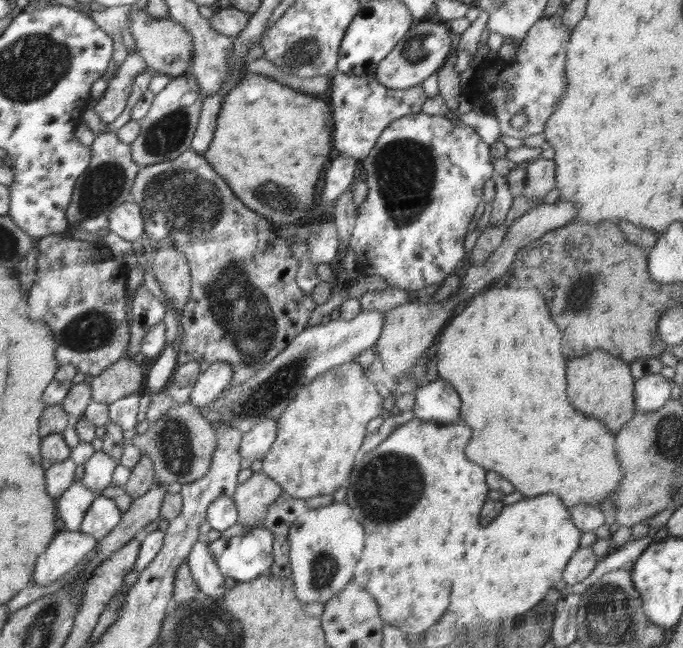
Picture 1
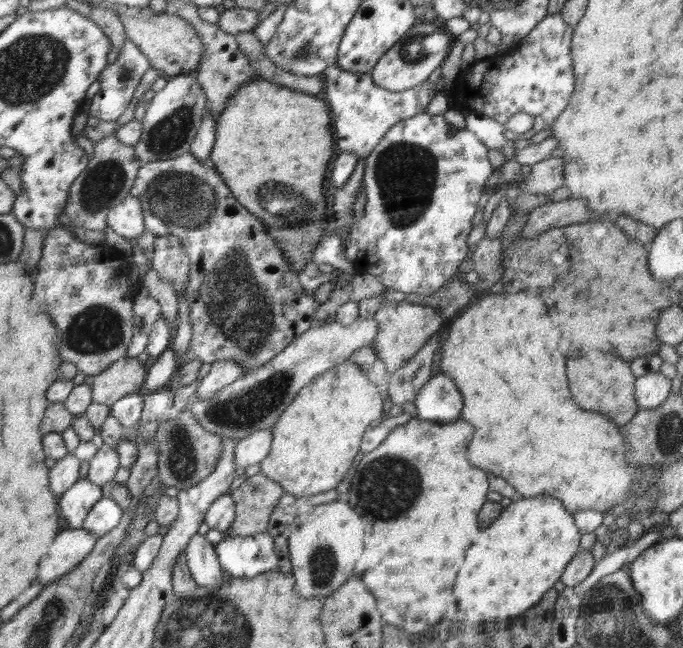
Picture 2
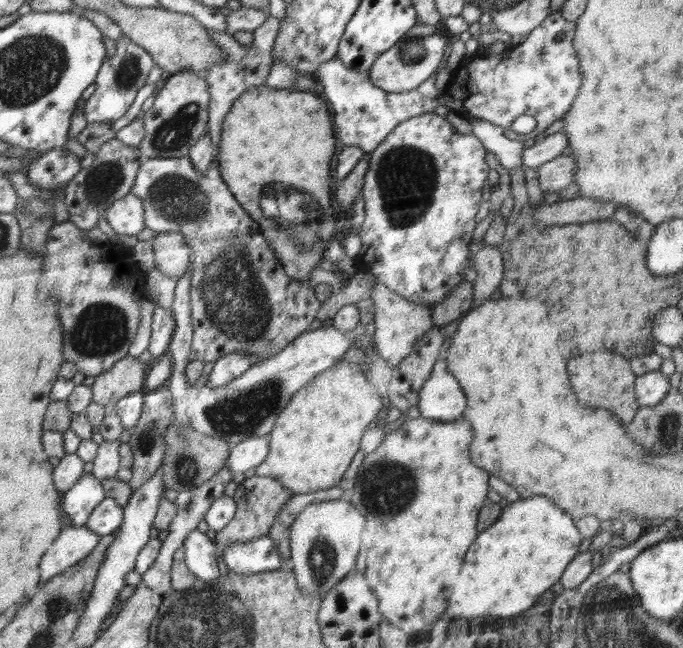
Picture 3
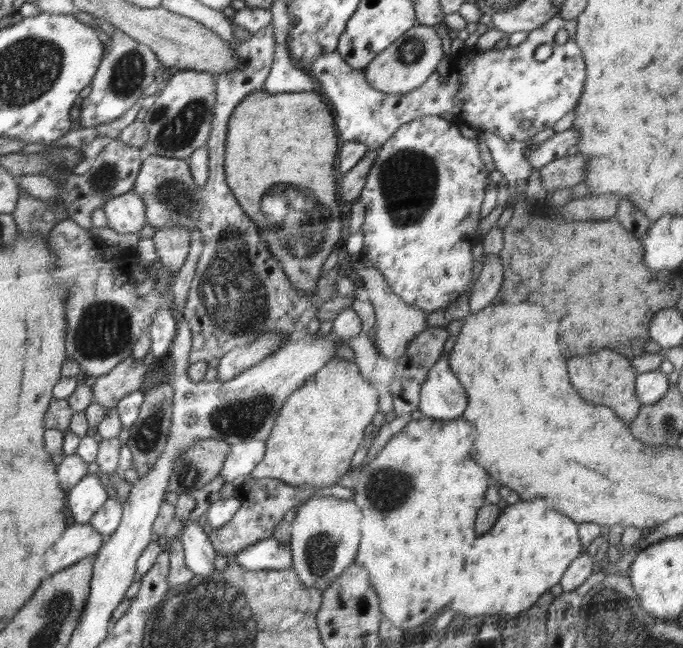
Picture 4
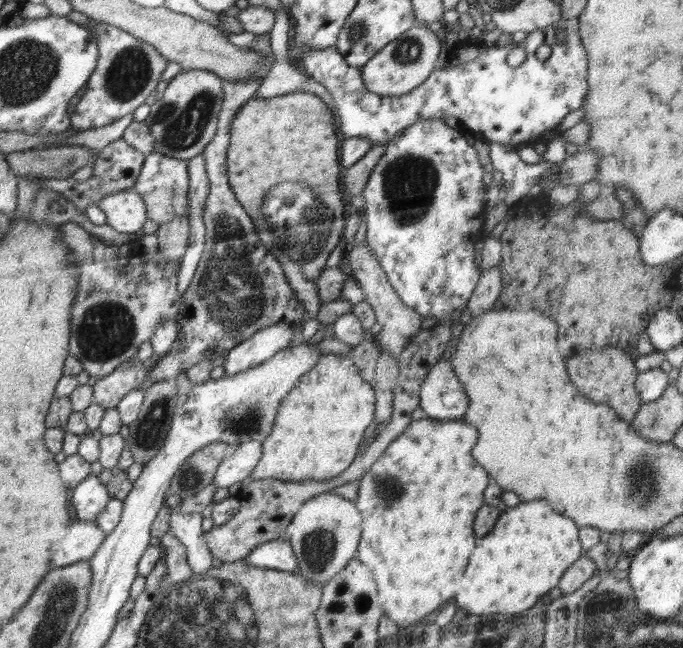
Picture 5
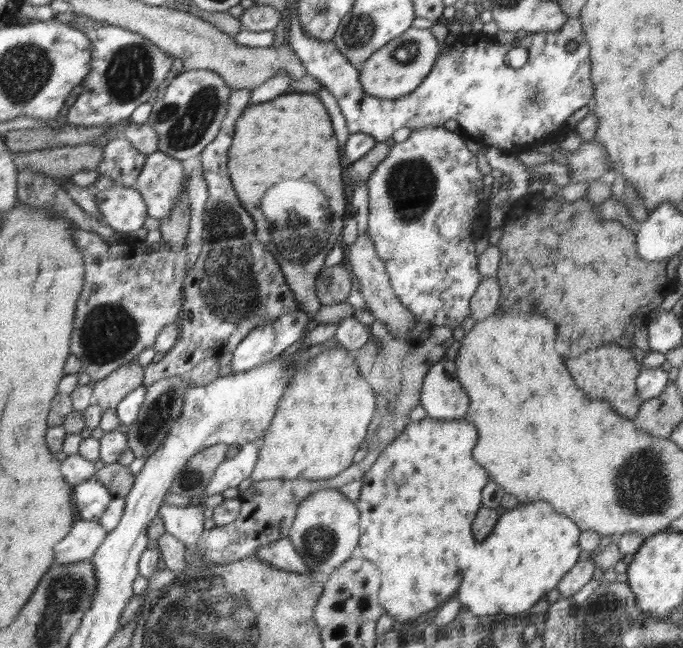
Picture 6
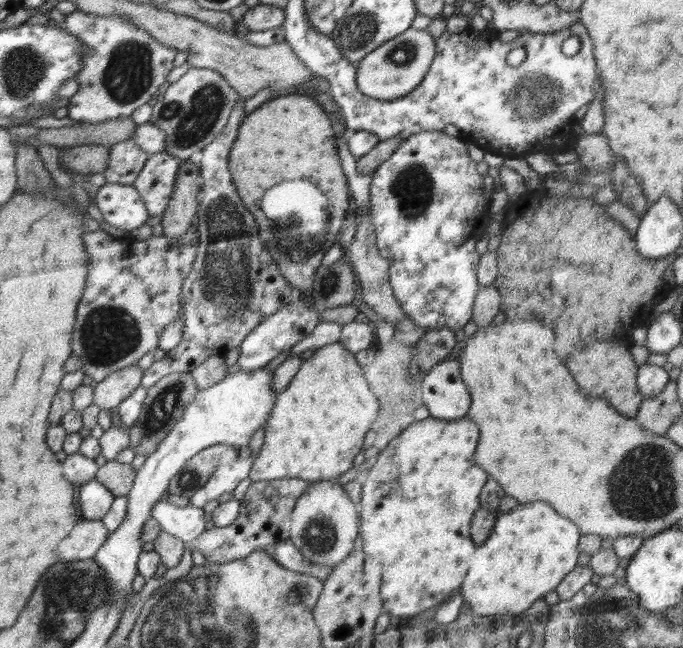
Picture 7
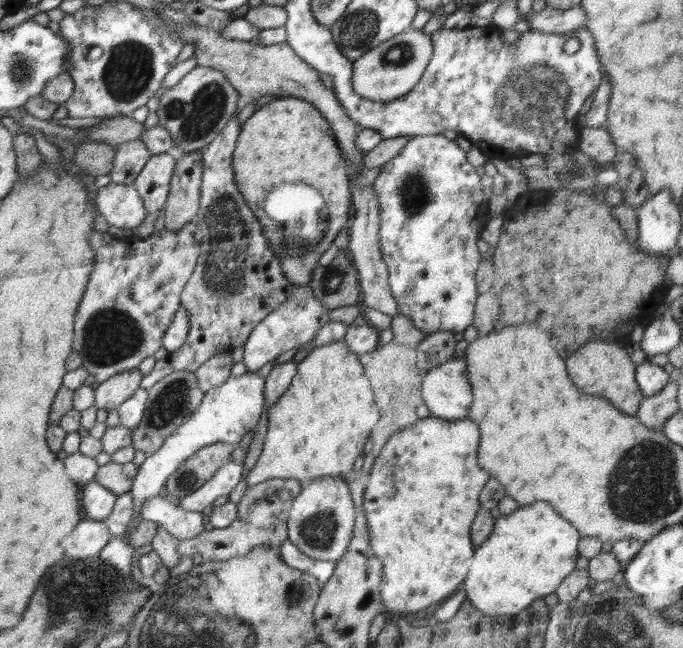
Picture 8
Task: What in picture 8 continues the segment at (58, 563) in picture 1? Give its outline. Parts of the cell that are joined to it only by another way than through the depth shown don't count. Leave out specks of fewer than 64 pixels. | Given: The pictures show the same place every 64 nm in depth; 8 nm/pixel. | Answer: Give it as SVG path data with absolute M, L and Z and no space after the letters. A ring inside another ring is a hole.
M82 518L66 542L62 540L62 548L66 548L66 556L76 560L96 557L111 537L104 521Z

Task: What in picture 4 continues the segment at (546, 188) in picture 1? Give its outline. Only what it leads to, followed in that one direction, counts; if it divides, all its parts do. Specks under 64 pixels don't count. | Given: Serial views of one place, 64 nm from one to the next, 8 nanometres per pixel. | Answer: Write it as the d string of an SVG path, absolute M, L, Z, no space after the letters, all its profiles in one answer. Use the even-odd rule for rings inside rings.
M572 151L539 168L541 184L546 191L571 188L584 179L584 165L588 158Z

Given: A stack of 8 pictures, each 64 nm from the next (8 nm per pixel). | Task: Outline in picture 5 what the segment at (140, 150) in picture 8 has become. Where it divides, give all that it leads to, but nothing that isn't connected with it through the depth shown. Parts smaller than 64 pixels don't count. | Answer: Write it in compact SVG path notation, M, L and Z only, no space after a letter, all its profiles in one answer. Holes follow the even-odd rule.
M120 138L110 144L106 145L98 153L98 159L93 164L94 171L92 176L84 181L78 181L72 177L66 180L58 180L57 178L47 179L46 177L38 178L38 186L42 190L52 190L52 192L58 192L62 194L66 200L74 202L74 206L86 215L86 210L97 204L106 198L108 194L116 194L116 192L124 192L133 188L136 179L140 174L144 159L146 157L145 152L136 150L133 146L130 146L124 139Z

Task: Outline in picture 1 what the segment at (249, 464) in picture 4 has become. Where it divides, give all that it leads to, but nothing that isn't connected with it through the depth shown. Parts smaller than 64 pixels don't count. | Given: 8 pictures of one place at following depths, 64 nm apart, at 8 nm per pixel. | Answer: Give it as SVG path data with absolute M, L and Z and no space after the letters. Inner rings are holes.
M264 418L260 420L248 433L244 433L240 442L240 455L242 458L262 460L272 448L277 436L277 420Z

